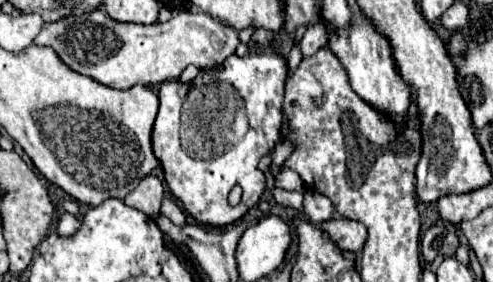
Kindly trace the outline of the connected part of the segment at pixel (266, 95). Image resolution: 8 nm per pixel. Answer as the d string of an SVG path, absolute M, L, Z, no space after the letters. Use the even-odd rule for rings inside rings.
M271 52L271 54L247 54L243 58L233 54L220 66L216 71L217 80L207 82L199 88L191 88L189 84L183 84L179 80L163 82L161 88L159 88L161 106L159 106L159 114L157 114L155 128L153 128L153 150L155 150L155 156L159 158L159 162L163 166L167 188L173 192L175 198L179 198L183 202L185 210L197 222L213 224L213 226L227 226L227 224L237 222L249 208L253 208L259 202L259 198L265 190L265 174L257 168L257 164L281 140L283 84L285 84L287 70L289 70L287 60L279 54L275 54L275 52ZM239 92L257 92L257 104L253 104L253 108L249 108L251 126L249 126L247 110L245 110L245 100L239 96ZM179 116L181 116L181 140L177 140ZM235 184L239 184L243 188L243 198L241 198L239 206L229 206L227 198L229 198L229 192Z

